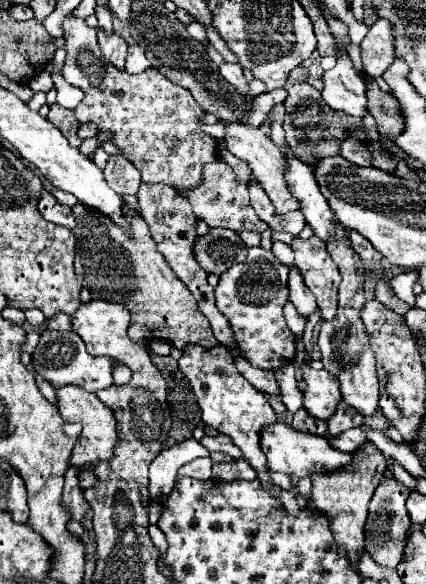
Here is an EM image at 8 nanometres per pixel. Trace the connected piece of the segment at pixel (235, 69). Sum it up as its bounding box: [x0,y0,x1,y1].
[219,62,251,106]

